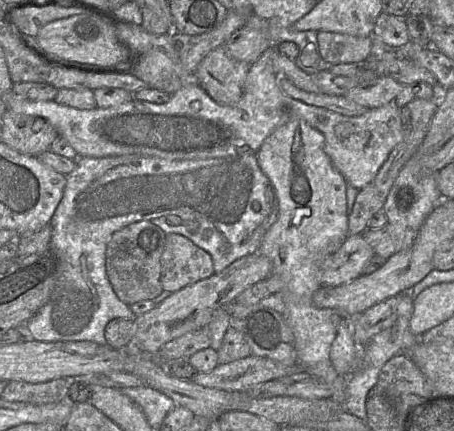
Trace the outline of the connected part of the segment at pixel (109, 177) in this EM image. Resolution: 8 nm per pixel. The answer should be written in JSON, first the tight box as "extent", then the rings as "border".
{"extent":[26,154,279,345],"border":[[[245,154],[233,157],[219,157],[208,159],[190,159],[190,160],[168,160],[159,157],[140,156],[140,155],[122,155],[114,157],[78,157],[75,159],[76,166],[74,170],[66,175],[66,185],[63,196],[58,204],[54,215],[50,221],[52,235],[50,240],[50,252],[58,260],[57,280],[48,302],[26,322],[28,329],[28,337],[35,341],[41,342],[76,342],[76,341],[92,341],[99,345],[108,345],[105,339],[105,327],[113,319],[133,319],[134,313],[130,306],[122,302],[115,294],[106,272],[106,248],[111,236],[120,229],[139,221],[150,221],[156,218],[165,218],[168,216],[178,216],[181,223],[177,226],[166,226],[165,234],[180,234],[201,249],[208,252],[212,258],[214,273],[220,273],[230,266],[236,260],[258,252],[262,239],[269,228],[276,222],[278,218],[279,208],[278,201],[274,189],[267,176],[262,172],[256,154]]]}

